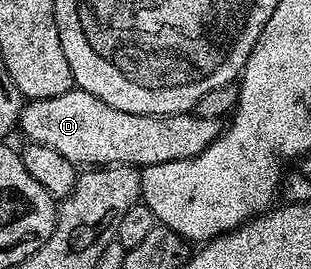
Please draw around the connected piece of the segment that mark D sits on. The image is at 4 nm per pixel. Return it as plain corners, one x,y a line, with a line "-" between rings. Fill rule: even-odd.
76,88
63,92
54,98
34,98
24,103
20,133
26,134
29,142
47,144
57,152
63,152
67,160
74,164
82,164
89,168
104,168
110,164
124,164
144,168
155,164
167,164
171,160
187,160
199,156
216,140
223,129
222,123
215,118
204,118
196,112
184,114
132,114
119,112
119,108
111,108
99,96
91,96
91,92

